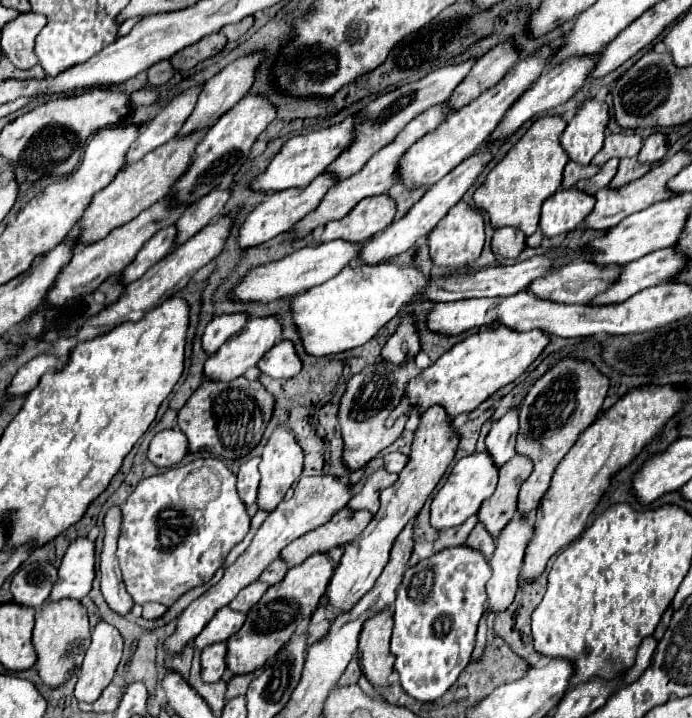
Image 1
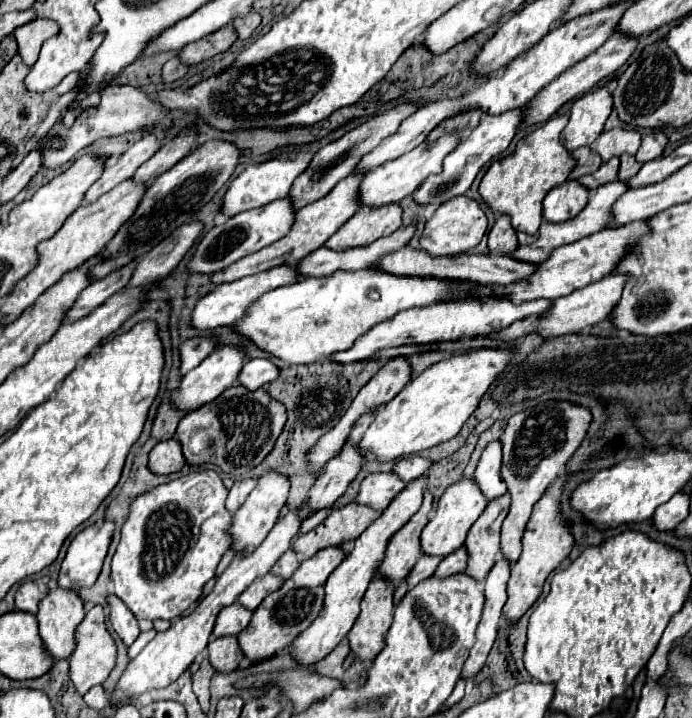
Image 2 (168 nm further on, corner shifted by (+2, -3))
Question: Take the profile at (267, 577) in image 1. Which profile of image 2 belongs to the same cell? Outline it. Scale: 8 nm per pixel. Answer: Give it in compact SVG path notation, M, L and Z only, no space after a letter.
M289 549L289 551L285 551L285 553L279 557L279 561L273 565L271 573L277 573L277 575L289 579L289 577L295 573L297 567L299 567L299 557L297 557L297 553L295 553L293 549Z

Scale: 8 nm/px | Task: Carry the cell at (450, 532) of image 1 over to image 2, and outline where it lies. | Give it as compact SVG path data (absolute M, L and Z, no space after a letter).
M421 555L421 559L415 563L415 567L411 569L411 573L405 577L407 585L413 587L417 583L421 583L423 579L431 577L433 571L437 569L437 565L441 563L441 557L429 557L429 555Z

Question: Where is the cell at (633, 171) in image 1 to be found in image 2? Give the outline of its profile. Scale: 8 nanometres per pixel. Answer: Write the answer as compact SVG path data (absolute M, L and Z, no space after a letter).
M621 155L621 167L619 167L619 181L629 179L631 175L637 175L641 169L641 163L633 155Z

